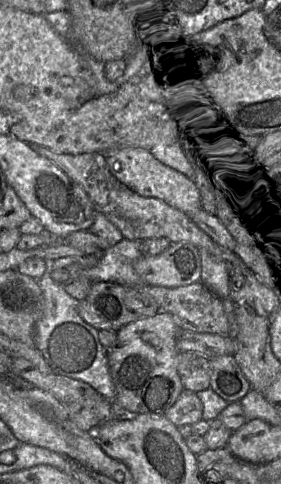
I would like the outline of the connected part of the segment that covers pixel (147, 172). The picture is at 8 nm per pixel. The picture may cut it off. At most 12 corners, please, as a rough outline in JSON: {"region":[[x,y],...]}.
{"region":[[150,150],[107,153],[111,173],[141,196],[157,198],[195,222],[200,184]]}

